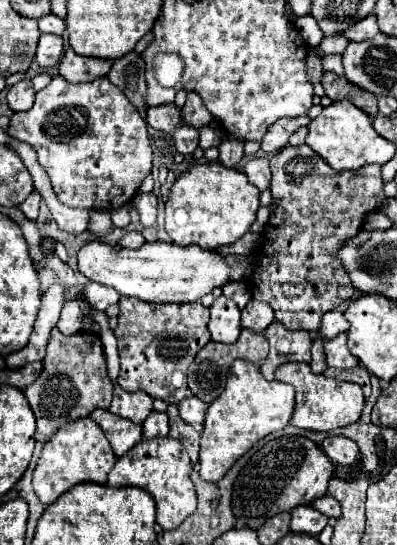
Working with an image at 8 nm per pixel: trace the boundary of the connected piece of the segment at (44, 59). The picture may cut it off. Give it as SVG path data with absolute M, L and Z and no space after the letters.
M42 34L36 50L36 62L44 68L56 66L62 56L62 36L58 34Z

